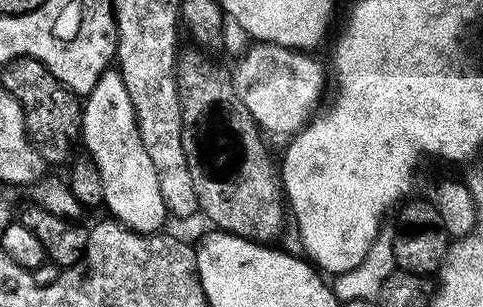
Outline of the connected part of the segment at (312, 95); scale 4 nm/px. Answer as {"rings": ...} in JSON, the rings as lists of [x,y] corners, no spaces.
{"rings":[[[253,43],[244,49],[230,79],[238,98],[265,133],[288,132],[295,134],[312,119],[321,103],[326,68],[315,60],[315,55],[304,50],[283,48],[277,44]]]}

